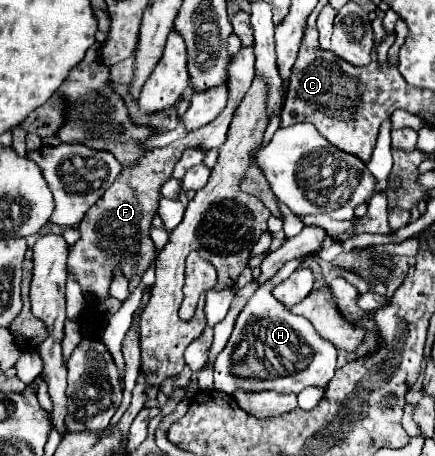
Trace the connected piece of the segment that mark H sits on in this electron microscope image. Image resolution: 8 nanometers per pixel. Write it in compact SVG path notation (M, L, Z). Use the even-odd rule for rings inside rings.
M292 260L278 270L268 284L262 284L258 292L248 300L248 304L238 314L234 332L226 348L218 354L214 362L214 388L232 394L236 388L248 392L274 390L274 392L294 392L298 394L306 386L326 386L332 380L336 368L338 350L332 342L318 336L314 326L302 318L294 316L284 304L272 296L272 286L286 280L300 260Z

